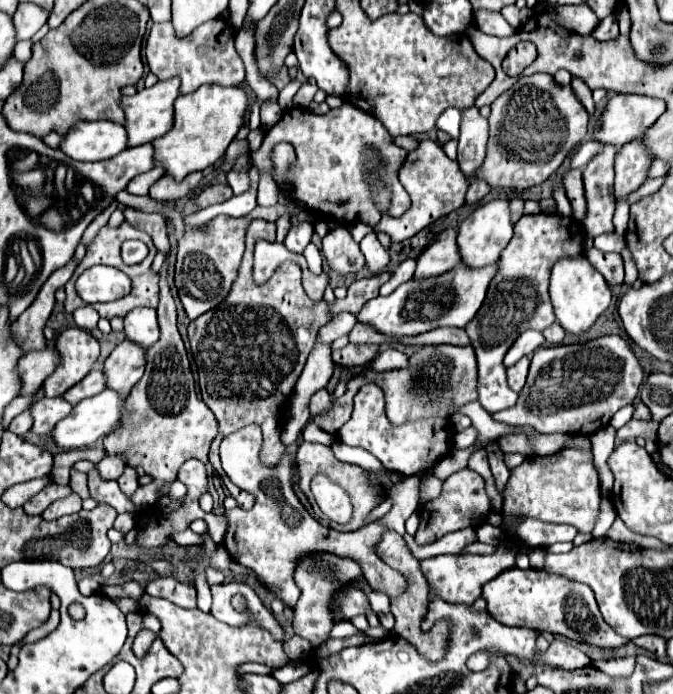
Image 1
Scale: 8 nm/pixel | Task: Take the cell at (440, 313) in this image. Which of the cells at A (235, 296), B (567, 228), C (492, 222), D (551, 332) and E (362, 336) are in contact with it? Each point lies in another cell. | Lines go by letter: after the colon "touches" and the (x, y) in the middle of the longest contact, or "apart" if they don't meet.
A: touches (366, 302)
B: touches (485, 297)
C: touches (478, 267)
D: apart
E: touches (376, 330)

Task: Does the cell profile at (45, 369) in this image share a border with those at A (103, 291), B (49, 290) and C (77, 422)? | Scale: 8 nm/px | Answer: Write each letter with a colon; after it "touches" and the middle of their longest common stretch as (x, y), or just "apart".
A: apart
B: touches (37, 350)
C: apart

